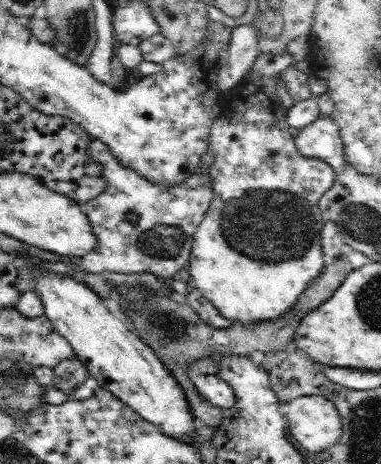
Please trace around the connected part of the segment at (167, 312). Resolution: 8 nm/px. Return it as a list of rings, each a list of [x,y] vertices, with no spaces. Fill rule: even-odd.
[[[345,256],[337,257],[331,264],[322,268],[319,276],[305,288],[305,292],[298,296],[295,304],[289,310],[286,310],[281,316],[270,321],[259,321],[251,325],[235,322],[234,325],[225,329],[218,329],[209,326],[203,322],[197,312],[187,303],[180,304],[171,300],[169,296],[161,294],[147,294],[149,298],[145,299],[143,294],[134,301],[127,301],[123,295],[113,291],[113,295],[118,299],[119,306],[125,313],[125,316],[132,322],[132,326],[147,346],[151,346],[159,361],[168,368],[172,376],[181,385],[187,402],[190,406],[191,414],[198,424],[205,423],[207,426],[217,427],[222,421],[222,408],[216,407],[211,401],[208,401],[195,386],[191,380],[191,374],[188,371],[189,364],[211,357],[231,357],[231,356],[249,356],[254,351],[261,351],[264,354],[272,352],[285,351],[288,344],[292,342],[292,334],[299,326],[299,321],[303,315],[325,302],[331,294],[334,294],[347,277],[347,273],[352,271],[353,266],[347,261]]]

